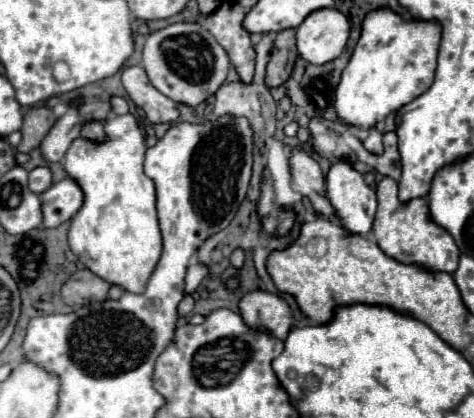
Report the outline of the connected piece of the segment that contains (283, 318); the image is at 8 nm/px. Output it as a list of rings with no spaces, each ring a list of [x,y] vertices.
[[[255,290],[247,292],[239,302],[239,312],[245,324],[269,332],[271,336],[285,340],[291,330],[291,310],[287,302],[271,292]]]

